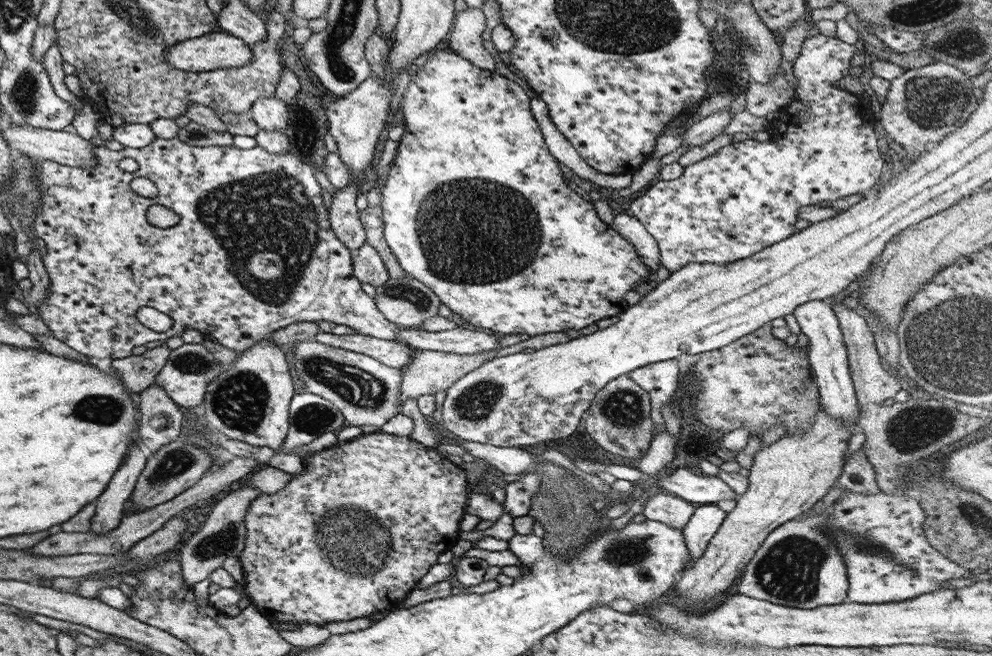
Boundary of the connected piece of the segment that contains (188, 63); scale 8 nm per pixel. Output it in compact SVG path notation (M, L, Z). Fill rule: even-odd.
M214 31L176 44L165 51L166 62L183 71L206 72L218 68L242 68L254 57L252 46L226 31Z

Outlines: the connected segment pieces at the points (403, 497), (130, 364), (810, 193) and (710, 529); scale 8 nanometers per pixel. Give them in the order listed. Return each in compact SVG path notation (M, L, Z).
M382 432L363 433L347 442L338 442L332 447L316 451L303 459L304 468L298 474L292 474L289 484L275 494L258 496L248 507L244 518L246 545L240 553L239 560L246 584L242 587L251 605L268 618L286 624L318 624L325 626L330 622L346 622L358 618L366 618L382 610L396 610L403 604L406 596L434 564L442 552L451 550L460 538L460 526L464 510L468 505L471 486L466 472L450 462L442 451L412 440L409 436L394 436Z
M154 347L141 355L117 358L111 368L122 378L124 386L132 393L139 393L154 384L154 377L160 373L172 350L168 347Z
M820 34L810 35L811 38L807 38L802 46L801 54L795 59L794 62L794 78L796 78L796 91L795 98L793 98L783 110L780 110L780 116L778 119L771 123L771 129L769 132L773 134L773 138L770 141L760 142L752 139L745 139L738 141L737 143L730 143L719 149L717 153L710 155L703 160L690 164L684 167L682 176L675 178L674 180L660 180L655 181L652 186L648 187L643 193L639 195L637 199L634 199L631 204L630 212L636 217L646 228L647 232L656 240L660 252L661 266L666 268L670 273L681 270L688 264L712 264L725 266L726 264L737 262L738 260L744 260L763 251L766 247L772 246L795 233L794 224L798 222L798 208L804 206L818 205L823 200L835 200L849 197L853 194L863 193L865 190L872 188L874 184L880 182L880 175L882 174L882 168L884 168L885 160L882 159L878 149L878 133L875 132L877 121L872 116L872 112L867 105L867 102L861 96L855 96L848 91L840 90L834 82L842 80L844 76L848 76L850 72L850 61L856 54L856 48L854 45L846 44L837 37L829 37Z
M712 504L702 505L694 511L689 524L682 531L684 543L688 548L685 569L701 558L726 516L727 512Z

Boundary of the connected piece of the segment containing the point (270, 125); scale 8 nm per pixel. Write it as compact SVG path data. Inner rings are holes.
M276 96L258 98L250 113L256 125L264 130L280 130L285 132L289 126L289 113L286 102L278 100Z

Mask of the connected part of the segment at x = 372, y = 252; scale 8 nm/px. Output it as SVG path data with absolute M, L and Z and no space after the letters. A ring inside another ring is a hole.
M368 243L362 245L360 249L353 252L352 258L353 275L362 284L372 284L376 288L388 281L387 268L373 246Z

